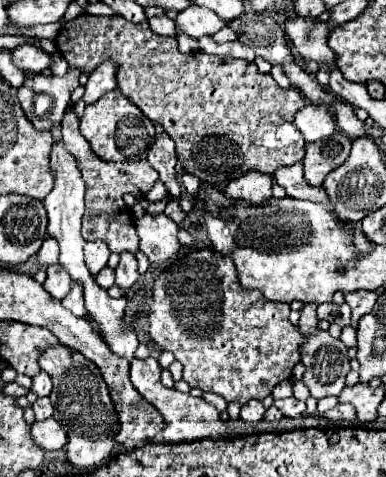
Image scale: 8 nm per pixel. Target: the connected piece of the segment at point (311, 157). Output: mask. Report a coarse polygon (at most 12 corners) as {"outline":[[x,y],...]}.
{"outline":[[334,132],[306,144],[304,180],[320,186],[350,154],[350,138]]}

